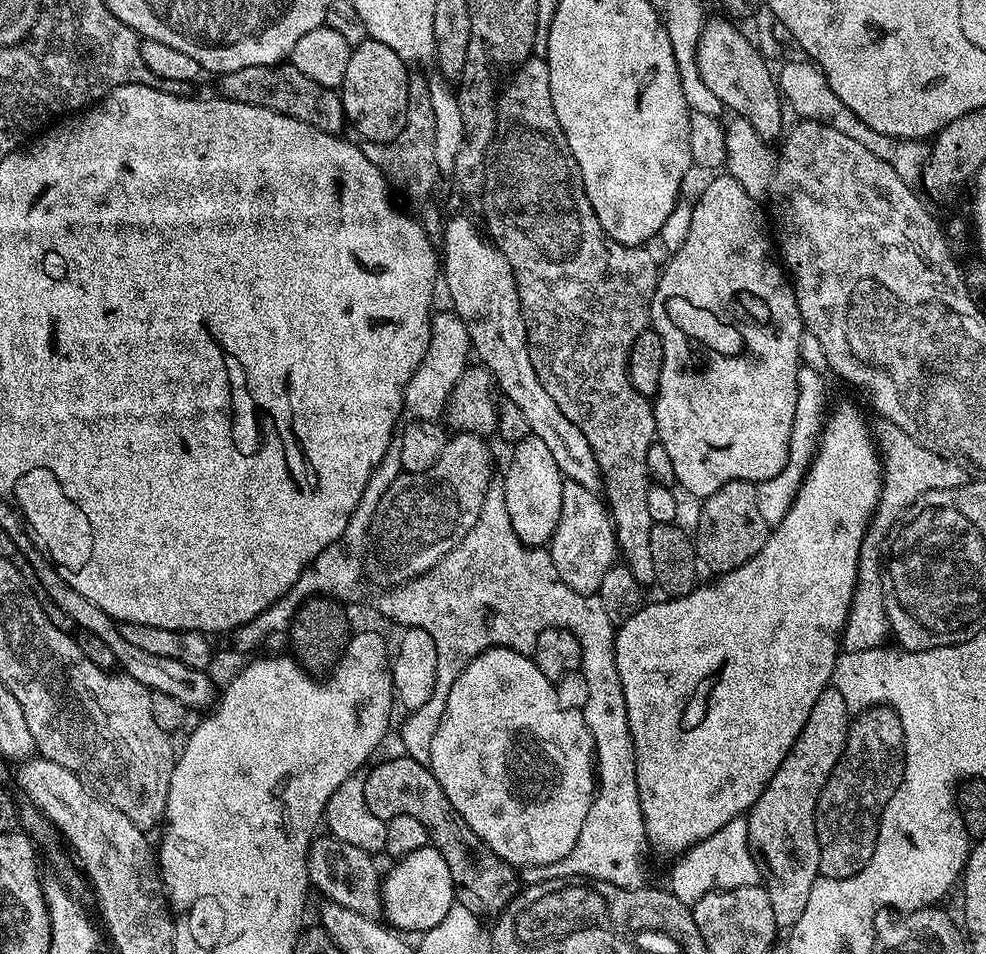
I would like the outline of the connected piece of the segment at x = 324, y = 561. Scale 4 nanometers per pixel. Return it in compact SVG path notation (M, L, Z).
M393 438L390 446L386 450L386 454L382 454L382 462L378 462L378 466L374 466L374 474L370 474L370 482L366 482L366 490L362 490L362 498L358 498L358 506L354 506L354 514L350 514L350 522L346 522L346 530L344 535L338 537L334 542L330 542L330 546L326 546L326 550L322 550L318 554L318 558L314 558L314 562L310 565L308 571L302 573L298 578L298 582L294 582L294 586L282 598L278 598L278 602L274 602L266 610L262 610L262 614L258 614L258 618L254 618L250 622L246 622L242 627L231 633L230 640L232 644L240 652L252 652L248 654L256 654L261 651L260 648L267 642L271 636L287 633L288 628L292 624L292 619L296 613L296 609L304 603L310 596L331 596L341 602L348 602L351 596L356 596L360 592L360 532L367 533L372 526L372 519L376 513L376 502L382 498L382 494L386 494L386 490L393 484L396 477L401 475L400 459L402 458L402 450L400 449L399 439Z

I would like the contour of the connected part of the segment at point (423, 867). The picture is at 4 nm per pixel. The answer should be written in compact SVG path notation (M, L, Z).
M429 846L422 850L414 850L414 854L401 856L393 864L396 865L389 872L383 873L380 885L383 919L393 929L404 934L409 934L408 932L423 934L438 926L438 922L446 918L446 910L450 910L456 898L446 858L442 858L437 848Z

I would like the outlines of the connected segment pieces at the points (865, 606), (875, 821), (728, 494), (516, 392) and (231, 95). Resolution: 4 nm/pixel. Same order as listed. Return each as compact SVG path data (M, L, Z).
M883 418L877 421L877 424L874 424L874 439L884 469L884 485L880 491L876 512L868 523L868 530L864 533L864 541L860 547L856 589L850 602L842 637L842 648L845 652L883 648L887 641L884 639L889 639L890 629L882 590L885 577L882 575L881 556L882 545L893 526L894 518L899 517L919 496L925 496L930 490L950 490L966 482L966 473L962 466L926 450L921 444L914 442L914 438L906 434L906 430L894 426L890 421Z
M876 706L871 710L859 713L849 723L848 737L846 738L846 746L842 750L842 754L838 758L838 762L834 766L834 770L830 774L830 778L826 782L826 786L822 786L820 797L816 803L816 837L818 838L818 850L820 851L820 876L825 880L851 880L858 873L864 870L864 867L870 862L870 858L876 854L876 843L878 842L878 834L882 831L882 821L884 819L884 808L891 800L893 794L897 792L900 786L900 779L906 774L906 743L904 740L904 732L900 729L900 721L896 719L896 713L887 706Z
M751 480L726 482L714 494L703 497L700 517L696 520L694 543L699 563L715 574L723 574L750 562L768 541L770 526L758 510L756 484Z
M456 216L444 226L442 284L448 287L448 296L452 299L451 311L466 326L475 359L490 370L503 399L518 406L526 418L529 433L539 438L546 450L550 450L554 462L558 462L560 473L578 482L578 486L586 486L586 490L599 493L602 477L590 444L583 437L582 430L578 430L578 426L574 426L574 422L570 422L570 418L558 410L554 398L546 394L542 382L538 382L538 374L534 374L528 331L510 262L506 262L500 249L477 224L468 216Z
M290 62L267 64L266 66L246 66L242 70L223 73L219 77L219 95L225 100L242 102L250 106L262 106L290 118L298 118L323 132L343 133L346 128L344 107L337 89L321 86L314 78L306 78Z

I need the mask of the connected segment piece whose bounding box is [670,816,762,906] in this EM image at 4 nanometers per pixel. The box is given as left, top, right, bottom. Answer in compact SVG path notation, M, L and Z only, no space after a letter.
M744 816L734 818L710 834L702 842L698 842L693 848L675 857L672 868L672 884L670 890L678 902L686 905L694 905L698 898L702 898L711 892L725 892L735 888L754 888L761 883L762 873L760 865L752 857L752 851L748 845L748 822Z

